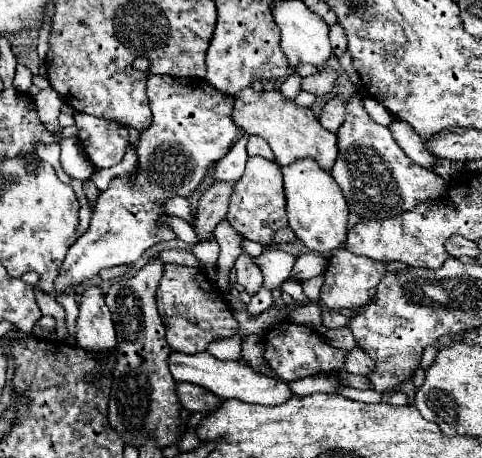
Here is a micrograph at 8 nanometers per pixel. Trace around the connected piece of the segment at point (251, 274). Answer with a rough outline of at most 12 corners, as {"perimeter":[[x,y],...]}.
{"perimeter":[[249,253],[235,263],[235,279],[247,293],[263,283],[261,269]]}

